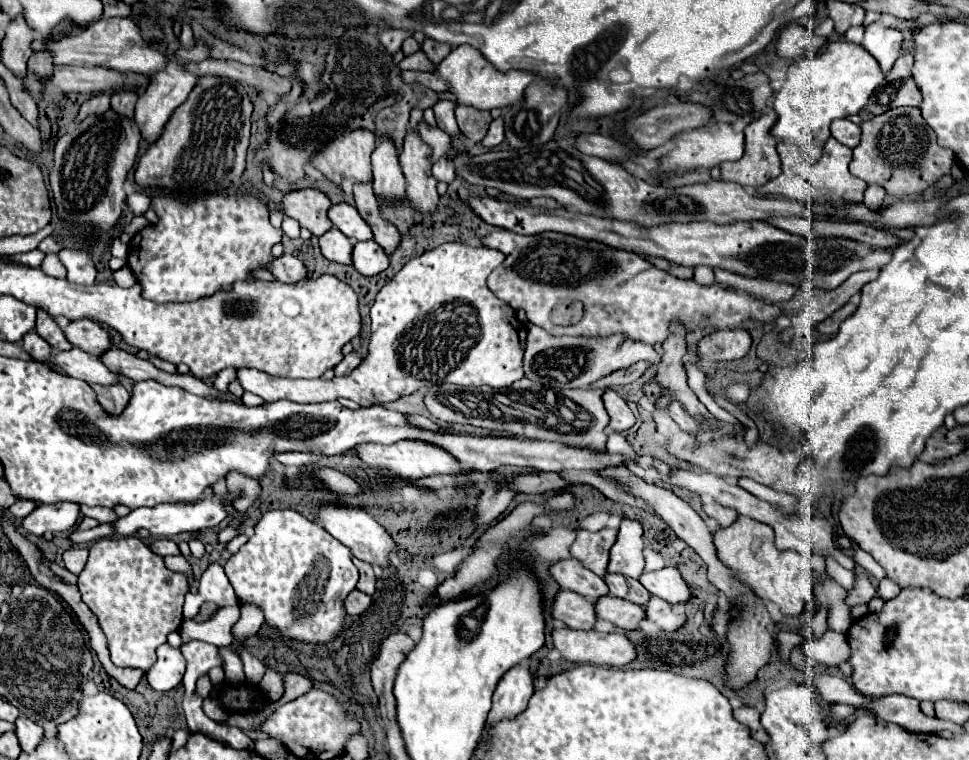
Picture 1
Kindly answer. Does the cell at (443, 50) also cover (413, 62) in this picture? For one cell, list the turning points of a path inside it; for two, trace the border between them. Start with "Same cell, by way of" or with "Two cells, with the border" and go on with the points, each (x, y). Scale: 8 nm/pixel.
Two cells, with the border (422, 50), (424, 50), (424, 53), (428, 56), (428, 59), (430, 59), (430, 61), (432, 61), (432, 63), (435, 63), (437, 66)

